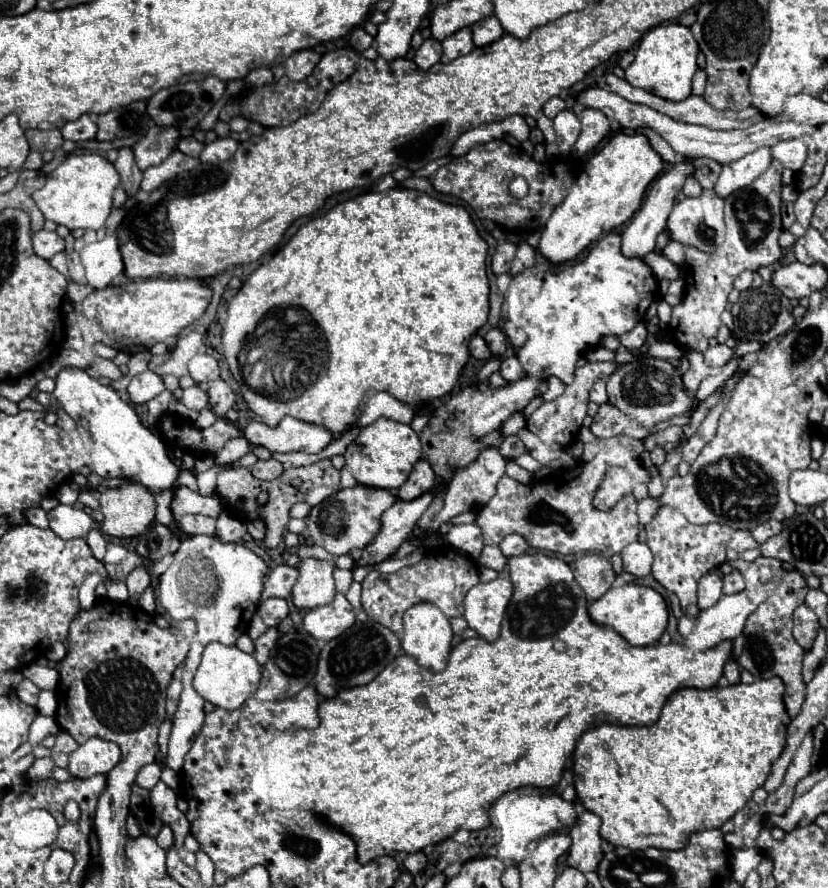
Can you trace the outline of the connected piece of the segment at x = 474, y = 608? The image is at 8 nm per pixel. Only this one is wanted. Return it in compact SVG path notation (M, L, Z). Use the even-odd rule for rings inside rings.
M496 577L488 583L480 581L464 597L464 619L478 635L494 641L500 633L500 623L510 597L512 583L508 579Z

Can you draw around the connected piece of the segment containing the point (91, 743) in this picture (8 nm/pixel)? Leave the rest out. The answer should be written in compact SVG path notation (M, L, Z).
M92 737L82 743L74 753L70 753L68 771L74 777L86 779L98 773L108 773L120 761L120 749L112 741Z

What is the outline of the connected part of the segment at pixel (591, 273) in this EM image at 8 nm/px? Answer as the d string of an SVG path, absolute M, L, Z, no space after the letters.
M606 233L582 261L564 267L560 273L538 275L538 271L526 269L524 273L512 275L502 315L508 321L518 321L528 335L528 341L516 351L516 357L524 363L526 377L496 389L496 393L482 401L470 417L472 435L482 437L498 429L514 411L524 409L532 397L546 391L548 375L570 383L574 379L576 361L584 351L598 345L604 335L620 337L640 323L656 291L658 281L650 267L640 257L622 255L618 233Z

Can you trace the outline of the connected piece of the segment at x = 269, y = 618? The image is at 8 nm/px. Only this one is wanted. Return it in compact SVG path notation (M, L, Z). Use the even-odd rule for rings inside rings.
M270 597L270 599L262 601L262 605L258 607L258 615L262 617L262 621L268 627L276 627L288 615L288 603L284 599Z

